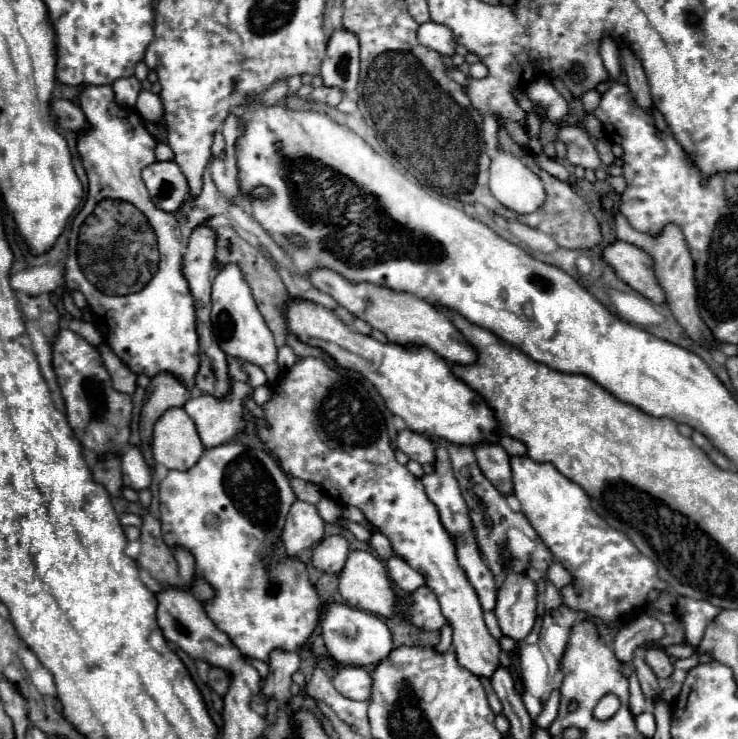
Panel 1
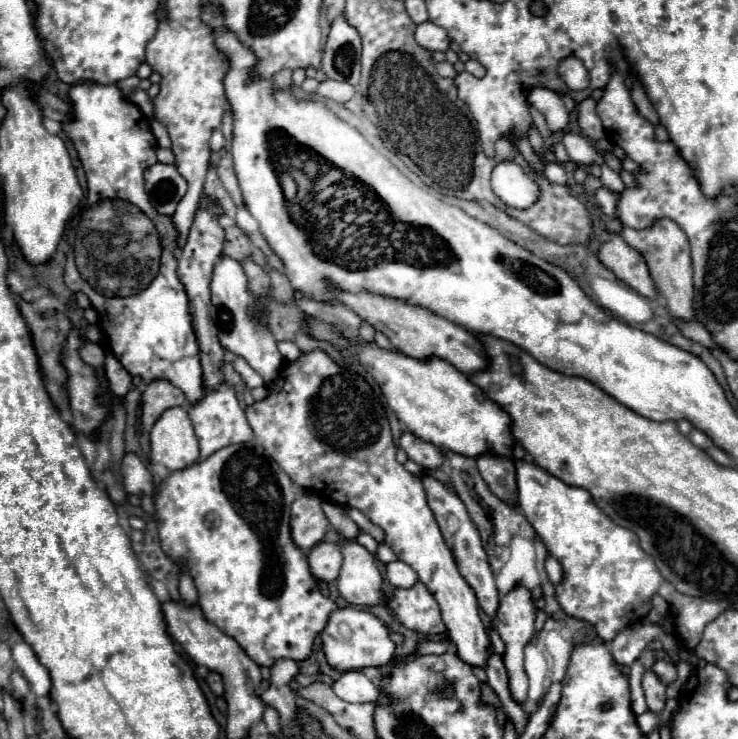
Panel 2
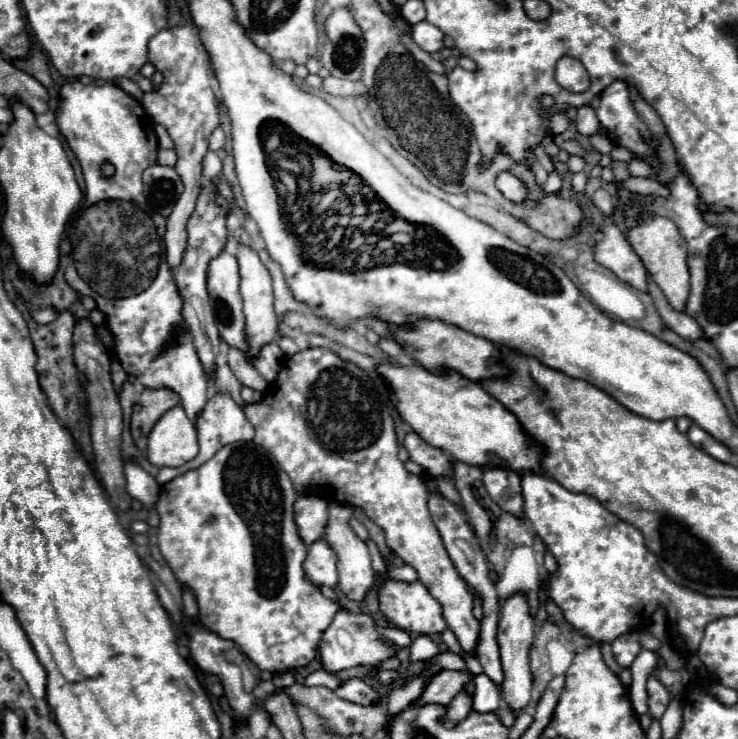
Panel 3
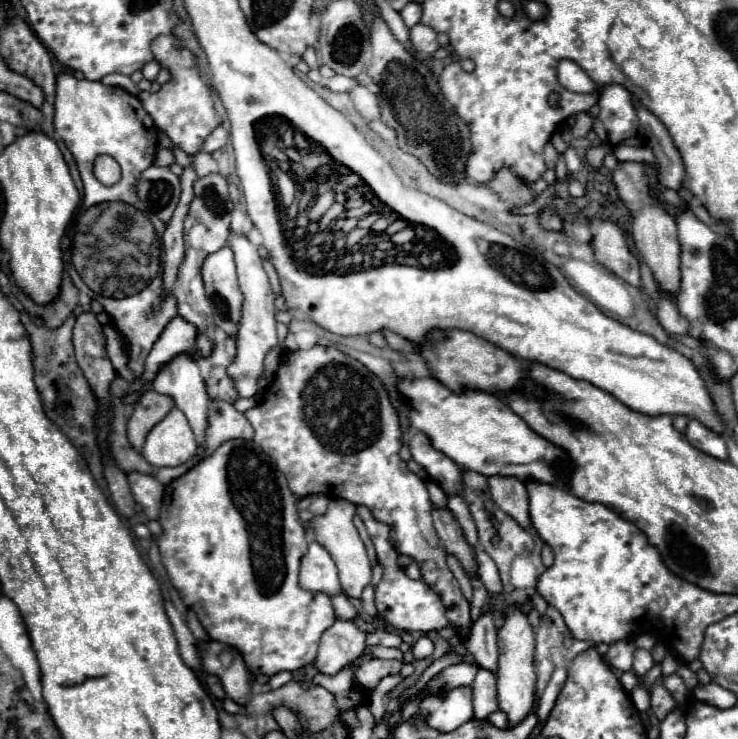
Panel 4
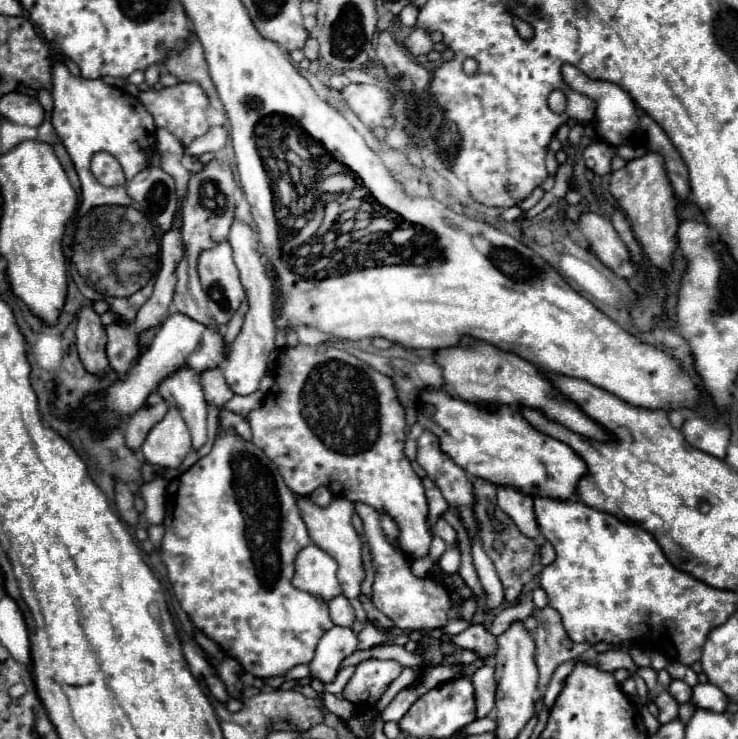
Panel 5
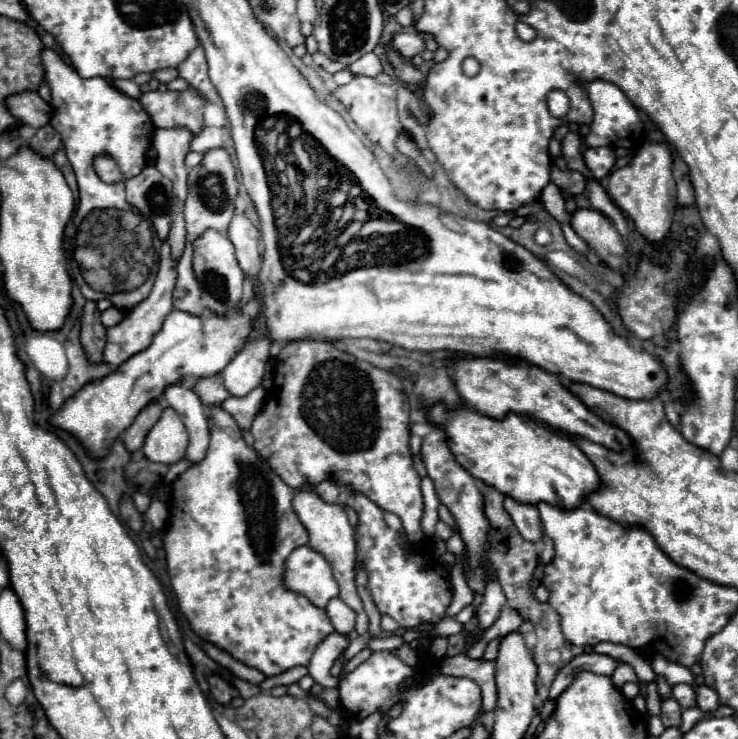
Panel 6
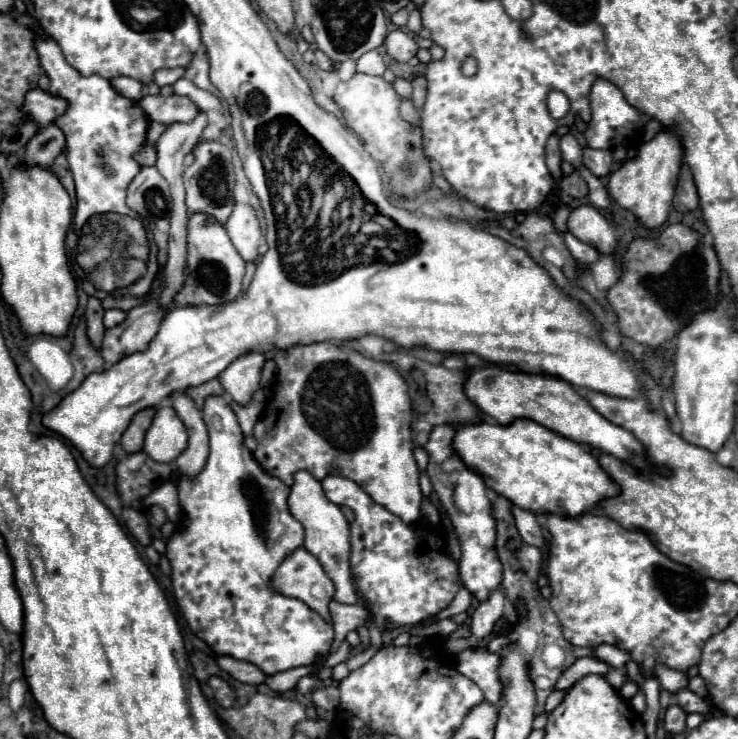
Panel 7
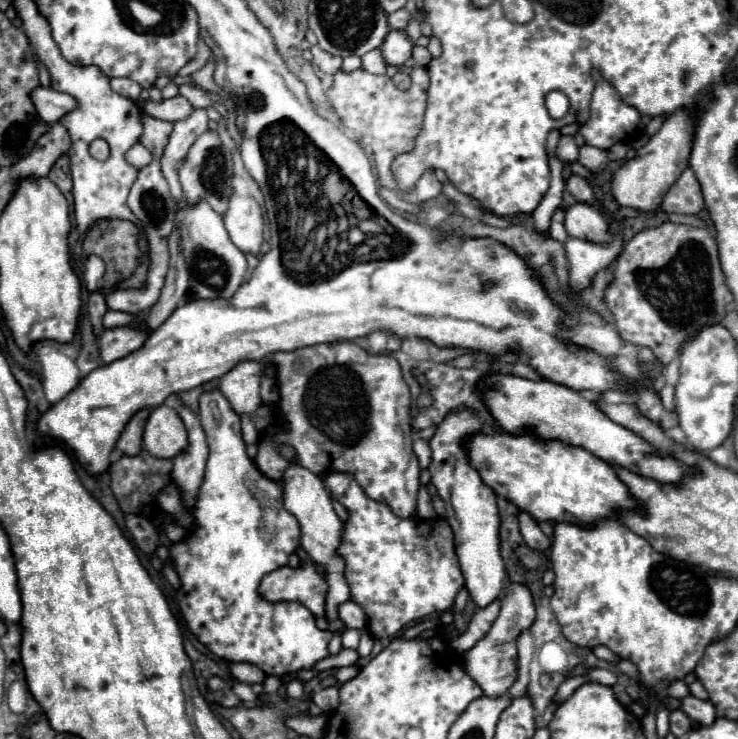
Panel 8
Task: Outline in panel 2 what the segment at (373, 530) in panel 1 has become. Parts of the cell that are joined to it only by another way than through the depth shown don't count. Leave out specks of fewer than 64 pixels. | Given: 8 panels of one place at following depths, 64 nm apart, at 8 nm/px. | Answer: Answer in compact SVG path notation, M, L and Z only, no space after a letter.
M380 542L380 544L378 544L378 552L376 552L376 556L378 556L378 560L384 562L384 564L394 562L394 560L398 559L396 554L392 552L392 548L390 548L386 542Z

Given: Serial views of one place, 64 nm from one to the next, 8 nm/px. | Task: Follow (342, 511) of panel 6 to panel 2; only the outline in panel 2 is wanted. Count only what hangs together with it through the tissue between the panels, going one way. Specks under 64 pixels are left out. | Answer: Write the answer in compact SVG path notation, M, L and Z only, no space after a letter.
M358 542L342 544L342 568L338 576L338 590L342 598L356 606L380 606L384 604L384 578L380 568L364 546Z

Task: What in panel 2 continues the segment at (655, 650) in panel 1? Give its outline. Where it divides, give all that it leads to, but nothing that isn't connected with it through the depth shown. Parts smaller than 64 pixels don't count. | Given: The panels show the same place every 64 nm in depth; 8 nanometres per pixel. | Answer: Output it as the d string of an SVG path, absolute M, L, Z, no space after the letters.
M656 660L652 670L656 672L656 676L664 682L664 684L670 684L676 680L676 666L672 662L666 662L666 660Z

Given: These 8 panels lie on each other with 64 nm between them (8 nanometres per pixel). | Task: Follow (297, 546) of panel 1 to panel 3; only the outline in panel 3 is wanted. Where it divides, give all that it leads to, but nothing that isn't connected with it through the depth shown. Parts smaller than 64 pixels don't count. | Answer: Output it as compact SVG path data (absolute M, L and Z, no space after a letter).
M302 494L294 502L294 522L304 544L324 538L326 528L326 500L316 494Z

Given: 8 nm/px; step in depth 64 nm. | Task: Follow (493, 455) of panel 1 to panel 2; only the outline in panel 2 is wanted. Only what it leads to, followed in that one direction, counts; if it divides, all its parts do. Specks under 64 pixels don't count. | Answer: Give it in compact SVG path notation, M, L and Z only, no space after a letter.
M480 454L478 458L478 470L482 478L486 480L488 488L506 504L516 504L518 494L516 494L516 468L508 456L500 454Z

